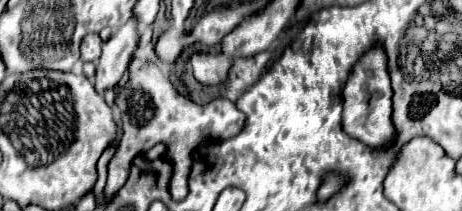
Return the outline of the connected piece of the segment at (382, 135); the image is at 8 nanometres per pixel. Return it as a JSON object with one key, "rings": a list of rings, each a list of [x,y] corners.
{"rings":[[[380,46],[366,52],[360,58],[360,62],[354,66],[348,84],[344,88],[342,128],[352,138],[370,144],[370,148],[388,146],[396,136],[396,128],[392,124],[392,88],[390,88],[390,76],[384,58],[386,56]]]}

